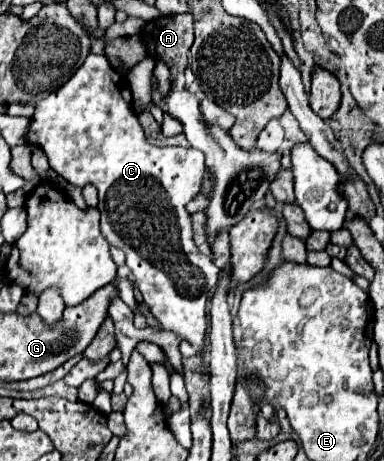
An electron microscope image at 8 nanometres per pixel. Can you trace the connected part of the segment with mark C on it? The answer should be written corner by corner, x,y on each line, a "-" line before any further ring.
88,55
82,67
68,81
70,83
35,105
27,135
28,143
40,145
50,167
72,185
84,187
86,183
92,183
98,189
98,209
102,213
100,231
110,245
126,253
126,265
132,269
134,283
140,289
144,303
150,307
162,329
192,343
198,349
198,355
206,357
206,303
208,291
214,287
220,269
194,245
190,213
186,211
186,203
200,191
204,177
204,155
198,149
150,145
138,117
134,111
130,113
132,97
126,79
112,69
104,55

